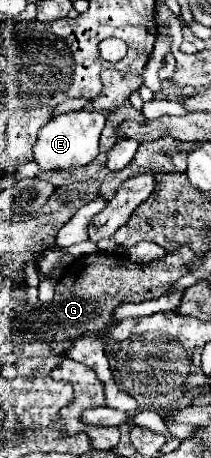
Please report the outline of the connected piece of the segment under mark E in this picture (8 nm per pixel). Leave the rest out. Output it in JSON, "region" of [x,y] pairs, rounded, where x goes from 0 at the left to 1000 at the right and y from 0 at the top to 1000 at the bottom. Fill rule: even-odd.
{"region":[[[441,240],[318,245],[242,258],[242,266],[185,284],[185,301],[156,319],[166,354],[185,358],[194,371],[327,371],[431,358],[469,336],[460,319],[488,275],[498,275],[498,253]]]}

